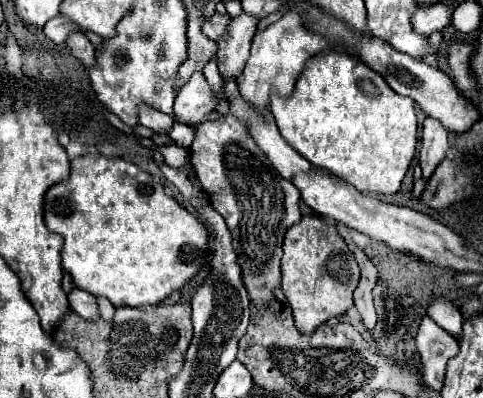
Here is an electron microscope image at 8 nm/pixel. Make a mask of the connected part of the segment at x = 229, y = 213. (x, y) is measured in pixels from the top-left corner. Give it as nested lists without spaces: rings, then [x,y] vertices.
[[[232,112],[204,122],[190,146],[190,162],[196,178],[206,192],[210,206],[226,220],[232,234],[232,246],[238,254],[238,266],[250,302],[256,310],[262,310],[274,300],[274,292],[282,284],[282,242],[286,230],[302,218],[300,190],[284,180],[270,162],[248,162],[248,154],[262,156],[262,150],[252,142],[246,126]]]

